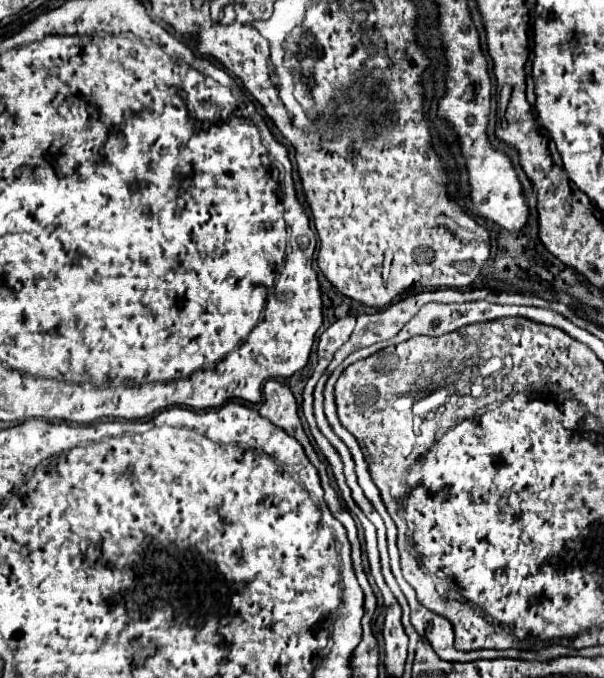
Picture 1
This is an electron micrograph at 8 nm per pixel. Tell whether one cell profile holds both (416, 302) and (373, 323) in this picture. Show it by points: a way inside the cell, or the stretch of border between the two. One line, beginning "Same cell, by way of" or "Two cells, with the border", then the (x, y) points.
Same cell, by way of (406, 304)

